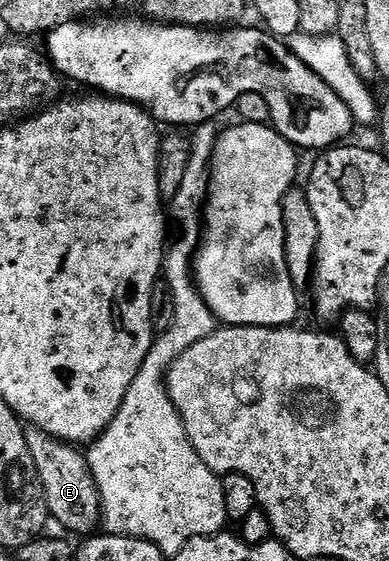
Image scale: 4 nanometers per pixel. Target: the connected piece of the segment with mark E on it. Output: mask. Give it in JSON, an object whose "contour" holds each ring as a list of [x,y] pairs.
{"contour":[[[26,429],[25,439],[45,493],[45,506],[49,509],[50,519],[54,523],[57,521],[63,529],[74,530],[80,536],[96,531],[96,526],[101,522],[101,498],[97,495],[97,485],[89,472],[86,455],[82,451],[80,454],[76,445],[61,442],[42,430]]]}

